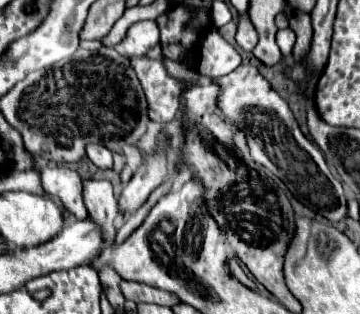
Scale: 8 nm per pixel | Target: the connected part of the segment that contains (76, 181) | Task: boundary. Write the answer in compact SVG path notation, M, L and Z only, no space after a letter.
M48 165L40 171L42 187L48 195L56 197L76 219L86 219L88 211L82 201L82 177L62 165Z

